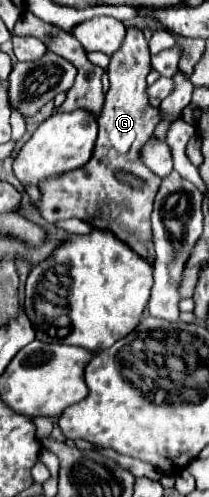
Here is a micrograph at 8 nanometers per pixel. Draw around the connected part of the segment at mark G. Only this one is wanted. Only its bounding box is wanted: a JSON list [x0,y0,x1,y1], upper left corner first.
[37,26,163,262]

